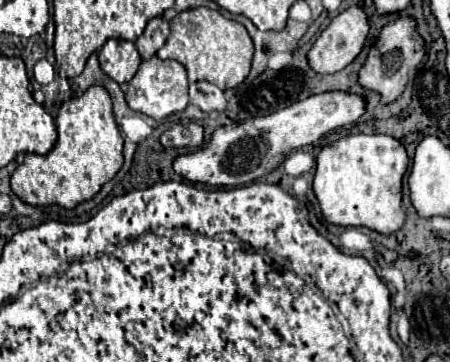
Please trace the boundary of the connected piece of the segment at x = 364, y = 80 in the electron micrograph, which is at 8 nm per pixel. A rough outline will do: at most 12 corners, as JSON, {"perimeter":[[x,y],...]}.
{"perimeter":[[412,18],[384,26],[358,72],[394,102],[424,58]]}

